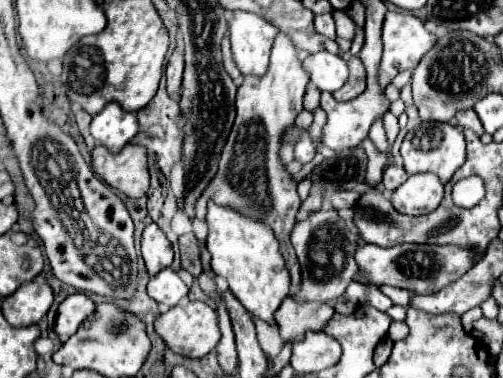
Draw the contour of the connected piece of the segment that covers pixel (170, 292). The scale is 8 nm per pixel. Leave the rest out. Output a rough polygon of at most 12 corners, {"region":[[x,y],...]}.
{"region":[[172,267],[148,281],[154,301],[178,305],[190,289]]}

